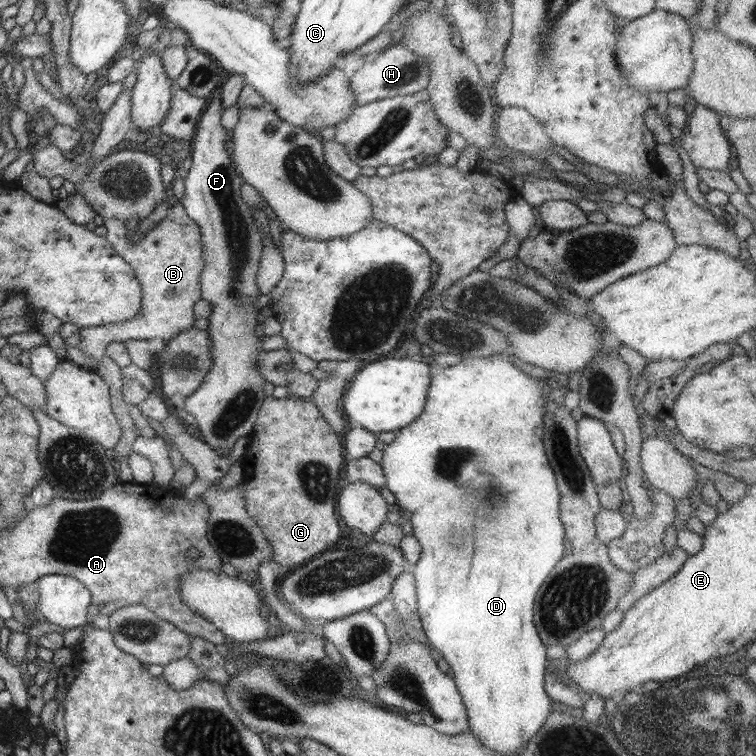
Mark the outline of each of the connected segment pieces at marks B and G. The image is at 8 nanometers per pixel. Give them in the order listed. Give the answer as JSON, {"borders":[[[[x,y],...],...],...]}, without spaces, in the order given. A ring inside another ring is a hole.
{"borders":[[[[172,200],[167,216],[147,234],[139,239],[128,239],[123,228],[124,222],[117,218],[104,220],[102,225],[106,228],[104,236],[111,243],[112,250],[115,251],[132,268],[132,275],[138,280],[141,289],[141,308],[137,316],[123,320],[123,322],[113,322],[103,326],[83,327],[78,330],[79,344],[86,356],[94,358],[99,362],[104,356],[105,346],[109,342],[123,341],[127,339],[149,340],[149,338],[162,338],[168,340],[173,334],[183,332],[187,328],[193,327],[195,315],[193,315],[193,304],[197,299],[201,299],[199,293],[199,272],[201,272],[201,245],[199,245],[199,227],[190,221],[184,213],[184,208],[179,201]]],[[[266,396],[259,407],[251,442],[241,463],[243,469],[245,512],[258,523],[272,548],[271,560],[289,569],[311,561],[331,546],[341,532],[337,523],[336,497],[342,483],[345,464],[340,438],[326,424],[310,399],[293,396],[276,399]]]]}

